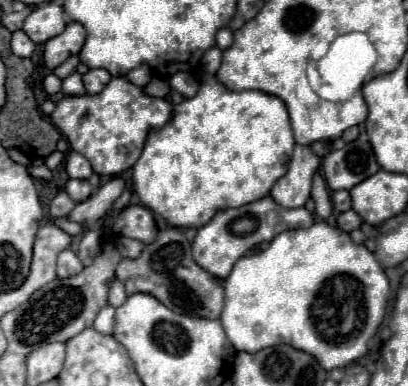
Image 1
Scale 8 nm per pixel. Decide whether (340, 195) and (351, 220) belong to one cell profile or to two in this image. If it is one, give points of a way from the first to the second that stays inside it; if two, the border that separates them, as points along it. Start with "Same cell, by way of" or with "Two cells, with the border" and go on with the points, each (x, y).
Two cells, with the border (336, 215), (338, 213), (343, 213), (347, 210), (352, 209)

